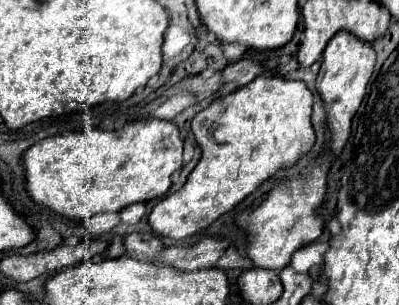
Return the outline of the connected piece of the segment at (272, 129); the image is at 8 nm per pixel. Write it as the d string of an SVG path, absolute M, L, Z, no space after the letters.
M258 75L252 83L216 97L206 109L202 109L192 121L192 133L202 147L202 159L188 175L188 181L176 193L164 197L150 213L150 225L160 237L184 239L214 223L220 215L232 211L240 201L244 201L252 191L256 191L264 181L276 177L284 167L294 165L298 159L310 153L314 147L314 129L310 125L312 113L312 93L298 79L286 79L278 75Z

